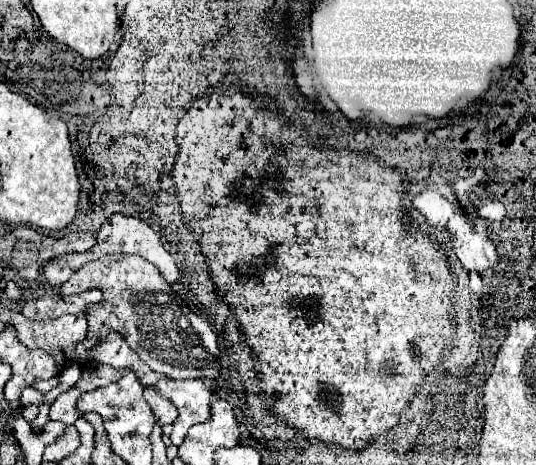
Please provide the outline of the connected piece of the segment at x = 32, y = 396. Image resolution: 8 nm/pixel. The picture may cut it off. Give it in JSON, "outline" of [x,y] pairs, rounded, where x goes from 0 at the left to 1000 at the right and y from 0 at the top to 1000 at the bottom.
{"outline":[[[47,834],[43,847],[39,847],[39,873],[50,873],[50,869],[76,869],[84,860],[84,852],[62,834]]]}

